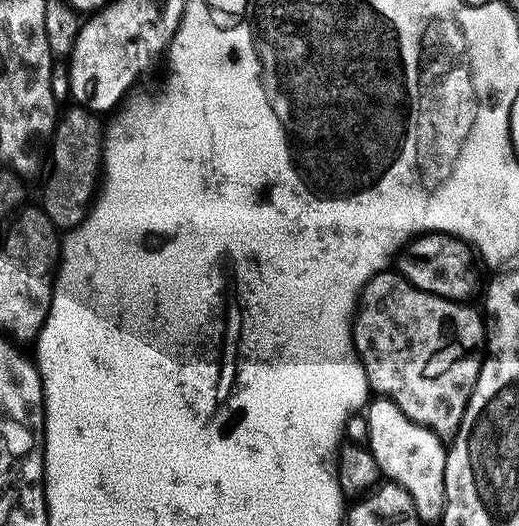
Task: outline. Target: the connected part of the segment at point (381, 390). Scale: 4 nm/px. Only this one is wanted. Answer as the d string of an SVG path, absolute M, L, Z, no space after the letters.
M384 270L363 287L353 321L355 351L367 375L372 393L390 398L413 422L425 426L438 440L454 440L479 377L485 355L485 320L471 309L472 305L446 300L413 286L395 270Z

